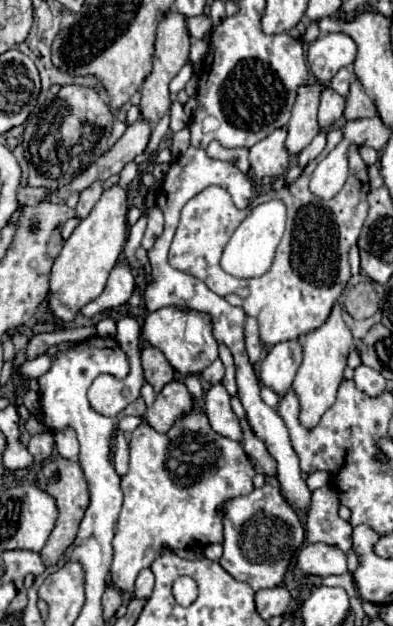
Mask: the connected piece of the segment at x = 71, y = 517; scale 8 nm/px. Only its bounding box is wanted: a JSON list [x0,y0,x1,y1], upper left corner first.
[37,456,89,566]

